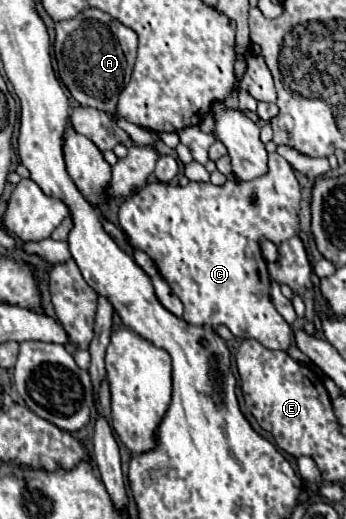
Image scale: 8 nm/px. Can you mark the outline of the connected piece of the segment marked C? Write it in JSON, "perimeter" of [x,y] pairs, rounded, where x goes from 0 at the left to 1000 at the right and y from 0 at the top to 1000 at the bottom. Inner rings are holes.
{"perimeter":[[[801,293],[777,297],[777,328],[725,351],[656,351],[650,358],[616,358],[546,351],[540,358],[494,358],[471,351],[436,351],[350,393],[344,432],[373,455],[390,482],[419,486],[454,513],[460,528],[494,551],[500,566],[529,582],[529,617],[546,624],[633,628],[650,624],[679,651],[737,651],[766,671],[829,674],[847,655],[841,628],[795,597],[777,563],[783,539],[772,509],[754,493],[749,462],[777,459],[795,470],[841,459],[864,439],[864,385],[870,362],[847,324]]]}

